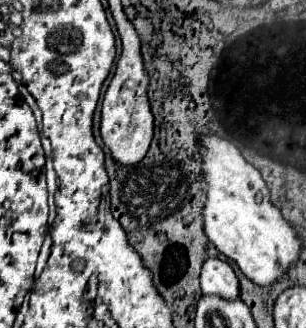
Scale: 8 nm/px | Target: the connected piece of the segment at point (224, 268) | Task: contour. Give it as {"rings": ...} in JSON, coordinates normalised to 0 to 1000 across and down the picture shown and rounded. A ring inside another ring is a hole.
{"rings":[[[676,787],[657,811],[657,884],[663,896],[781,909],[781,854],[742,799]]]}

